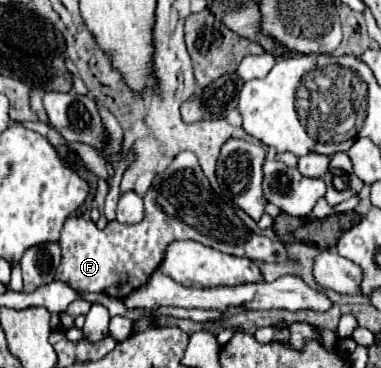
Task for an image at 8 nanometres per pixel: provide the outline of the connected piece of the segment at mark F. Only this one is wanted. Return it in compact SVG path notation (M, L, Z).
M190 151L178 153L172 165L164 173L156 175L152 187L144 195L144 209L146 215L140 223L122 225L118 221L110 221L102 231L96 229L92 221L70 217L64 223L58 241L62 247L62 261L56 271L56 279L76 291L94 291L124 299L132 289L148 281L150 273L160 265L160 259L164 259L164 247L172 239L194 239L222 253L240 253L242 257L264 263L288 261L284 243L252 233L238 219L234 209L226 207L226 203L212 191L196 155Z

